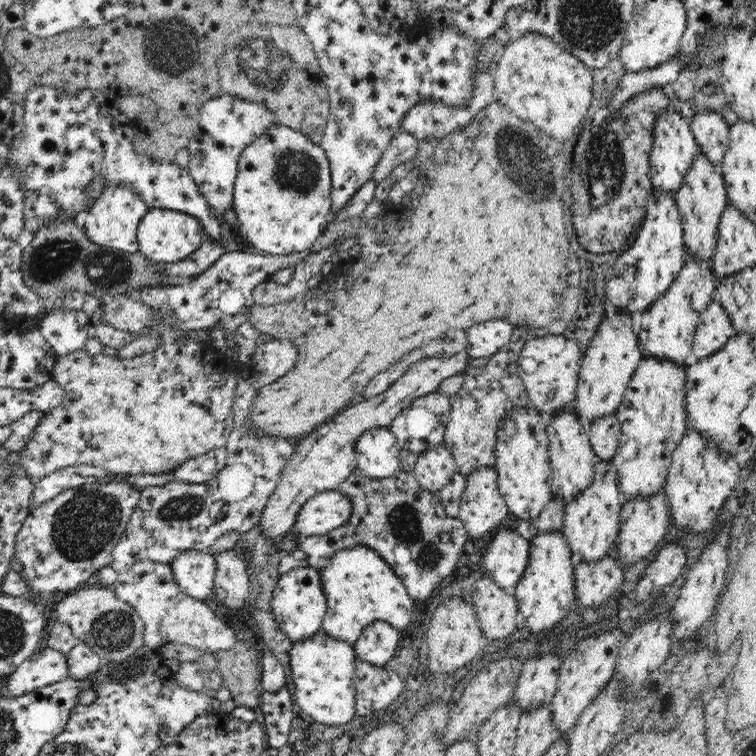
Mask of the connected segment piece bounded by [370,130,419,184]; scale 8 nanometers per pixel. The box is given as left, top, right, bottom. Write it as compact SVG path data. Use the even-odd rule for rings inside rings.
M402 130L398 131L380 156L370 180L374 184L378 184L386 180L396 166L400 166L404 162L410 162L418 152L418 141L414 135Z

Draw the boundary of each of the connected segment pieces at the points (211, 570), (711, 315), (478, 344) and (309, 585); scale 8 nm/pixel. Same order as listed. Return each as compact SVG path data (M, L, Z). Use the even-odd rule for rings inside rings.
M182 551L171 562L176 584L192 598L206 600L213 592L217 562L205 551Z
M711 303L700 315L691 351L698 360L705 359L718 352L734 335L736 331L724 308L718 303Z
M490 320L467 328L466 353L470 358L490 358L511 341L513 329L506 320Z
M310 566L298 567L279 577L273 590L271 607L280 630L290 640L301 641L320 632L327 613L327 598L320 569Z

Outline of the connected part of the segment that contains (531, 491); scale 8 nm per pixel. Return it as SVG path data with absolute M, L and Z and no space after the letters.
M534 408L512 411L502 420L495 444L496 464L500 495L508 507L508 512L521 520L532 522L553 498L549 461L548 420Z

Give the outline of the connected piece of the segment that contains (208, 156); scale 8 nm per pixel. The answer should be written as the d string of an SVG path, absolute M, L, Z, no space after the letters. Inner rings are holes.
M218 96L208 100L199 110L198 132L190 140L188 172L198 190L208 201L208 211L220 219L233 206L233 186L238 174L242 151L262 136L269 128L278 125L275 116L263 104L242 100L236 96Z

